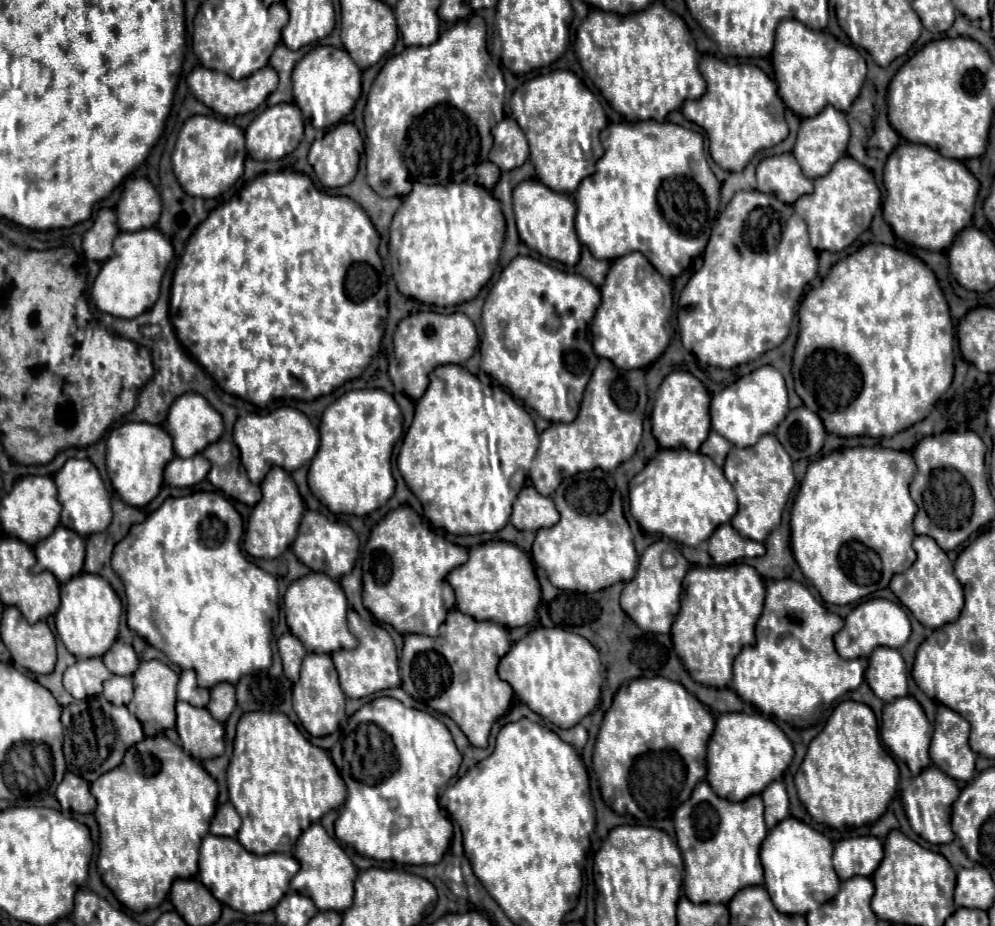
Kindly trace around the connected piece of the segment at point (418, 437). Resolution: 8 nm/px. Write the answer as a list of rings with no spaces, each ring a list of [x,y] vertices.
[[[438,365],[430,373],[430,385],[428,385],[428,389],[424,393],[424,399],[416,401],[414,421],[406,431],[404,441],[400,445],[400,453],[398,453],[398,469],[400,469],[406,485],[410,487],[410,491],[420,499],[420,503],[424,507],[424,517],[430,519],[430,523],[434,527],[444,529],[444,531],[454,533],[454,535],[480,535],[480,533],[496,533],[496,531],[500,531],[510,519],[512,505],[514,505],[518,493],[524,487],[532,485],[530,479],[528,479],[528,471],[530,471],[532,459],[534,459],[536,449],[538,449],[538,433],[534,429],[532,417],[526,413],[526,409],[522,405],[518,405],[502,388],[497,386],[494,393],[483,393],[482,388],[483,384],[470,371],[466,371],[464,367],[460,367],[460,365]]]

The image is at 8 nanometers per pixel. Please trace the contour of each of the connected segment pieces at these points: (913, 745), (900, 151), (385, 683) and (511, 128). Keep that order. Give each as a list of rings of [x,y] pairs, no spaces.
[[[902,697],[900,701],[888,703],[884,707],[882,713],[882,741],[886,743],[886,747],[892,751],[892,755],[896,755],[900,761],[904,761],[908,765],[908,769],[912,771],[912,775],[918,775],[924,767],[930,765],[930,755],[928,755],[928,747],[930,747],[930,735],[932,727],[920,707],[920,703],[914,697]]]
[[[900,143],[884,167],[886,199],[882,212],[896,237],[928,251],[946,251],[956,233],[972,223],[978,179],[962,161],[952,161],[936,149],[918,143]]]
[[[348,609],[348,629],[358,639],[354,649],[340,649],[332,653],[334,665],[340,675],[340,687],[350,699],[360,699],[372,695],[382,689],[400,685],[400,669],[398,669],[398,653],[392,637],[374,621],[362,619],[354,609]]]
[[[504,117],[492,127],[494,145],[490,149],[490,161],[496,163],[502,171],[520,167],[528,159],[528,143],[512,117]]]

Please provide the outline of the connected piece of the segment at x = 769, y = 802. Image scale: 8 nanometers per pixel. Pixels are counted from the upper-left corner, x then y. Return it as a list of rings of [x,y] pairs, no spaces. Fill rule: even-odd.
[[[772,781],[764,793],[760,793],[766,805],[764,817],[766,817],[766,827],[772,829],[776,823],[786,819],[790,815],[790,803],[788,803],[788,793],[782,781]]]

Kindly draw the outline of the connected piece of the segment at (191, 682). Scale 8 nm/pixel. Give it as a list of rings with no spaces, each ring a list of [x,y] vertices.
[[[182,671],[180,673],[178,699],[180,701],[188,701],[190,705],[196,705],[196,707],[206,707],[208,689],[204,689],[204,687],[200,687],[196,683],[196,673],[194,671]]]

